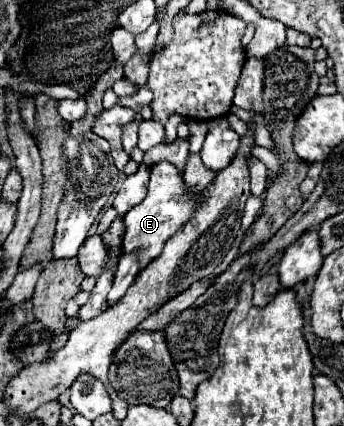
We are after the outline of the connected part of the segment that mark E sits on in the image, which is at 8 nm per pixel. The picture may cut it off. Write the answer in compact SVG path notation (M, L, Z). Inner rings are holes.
M165 161L153 165L145 199L123 215L123 223L125 223L125 235L123 235L123 245L121 245L123 253L139 249L139 263L141 267L145 267L151 259L155 259L161 253L165 241L189 219L189 215L193 213L195 201L197 197L187 193L183 185L183 177L173 165Z

